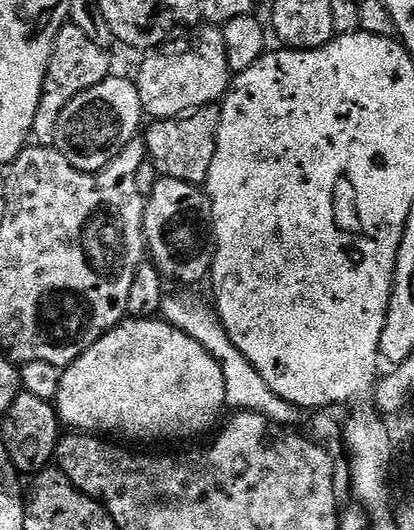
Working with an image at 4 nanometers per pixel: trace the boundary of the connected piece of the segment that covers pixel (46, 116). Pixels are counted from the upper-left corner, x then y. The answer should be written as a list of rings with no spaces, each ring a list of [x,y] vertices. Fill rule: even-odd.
[[[64,23],[61,31],[57,31],[57,39],[53,43],[53,55],[49,59],[47,74],[43,80],[41,99],[37,103],[37,115],[33,119],[30,140],[36,145],[54,146],[57,135],[57,119],[61,119],[61,111],[69,107],[77,95],[89,91],[89,87],[97,87],[106,77],[112,76],[111,57],[107,49],[97,47],[93,39],[87,38],[81,27]]]

